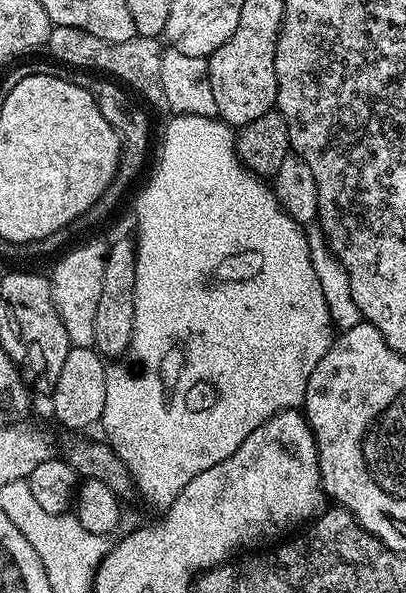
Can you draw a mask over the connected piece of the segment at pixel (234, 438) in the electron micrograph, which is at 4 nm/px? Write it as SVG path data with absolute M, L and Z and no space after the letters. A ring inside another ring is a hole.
M174 115L169 118L171 121L167 123L166 130L162 133L162 158L158 161L158 166L154 169L154 174L150 177L150 182L143 187L138 193L138 198L134 201L134 217L138 220L138 237L136 236L136 299L134 300L134 326L132 327L132 343L126 349L126 356L115 360L106 371L106 390L104 391L104 411L100 422L101 428L106 428L105 440L114 449L114 454L122 460L128 467L128 471L132 475L137 492L142 493L142 497L146 501L151 501L158 508L158 511L165 511L170 508L180 495L180 491L184 491L184 487L188 487L188 483L192 483L192 479L196 479L196 475L200 475L200 471L208 471L208 467L216 467L216 463L224 463L224 459L228 459L240 447L240 443L244 443L244 439L248 439L248 435L252 435L252 431L256 431L256 427L260 427L268 419L272 419L277 413L282 413L285 409L298 409L306 400L306 388L308 387L308 379L312 375L312 371L316 371L316 363L320 363L320 359L324 359L324 355L328 355L328 349L332 347L336 330L334 321L330 317L328 311L328 303L324 303L324 290L320 287L320 282L316 280L316 270L312 267L312 255L308 249L308 239L303 226L297 221L293 221L282 209L282 204L274 197L274 190L263 178L256 176L250 170L242 166L242 161L238 157L238 152L234 150L235 130L227 125L225 121L218 117L201 117L200 115Z

